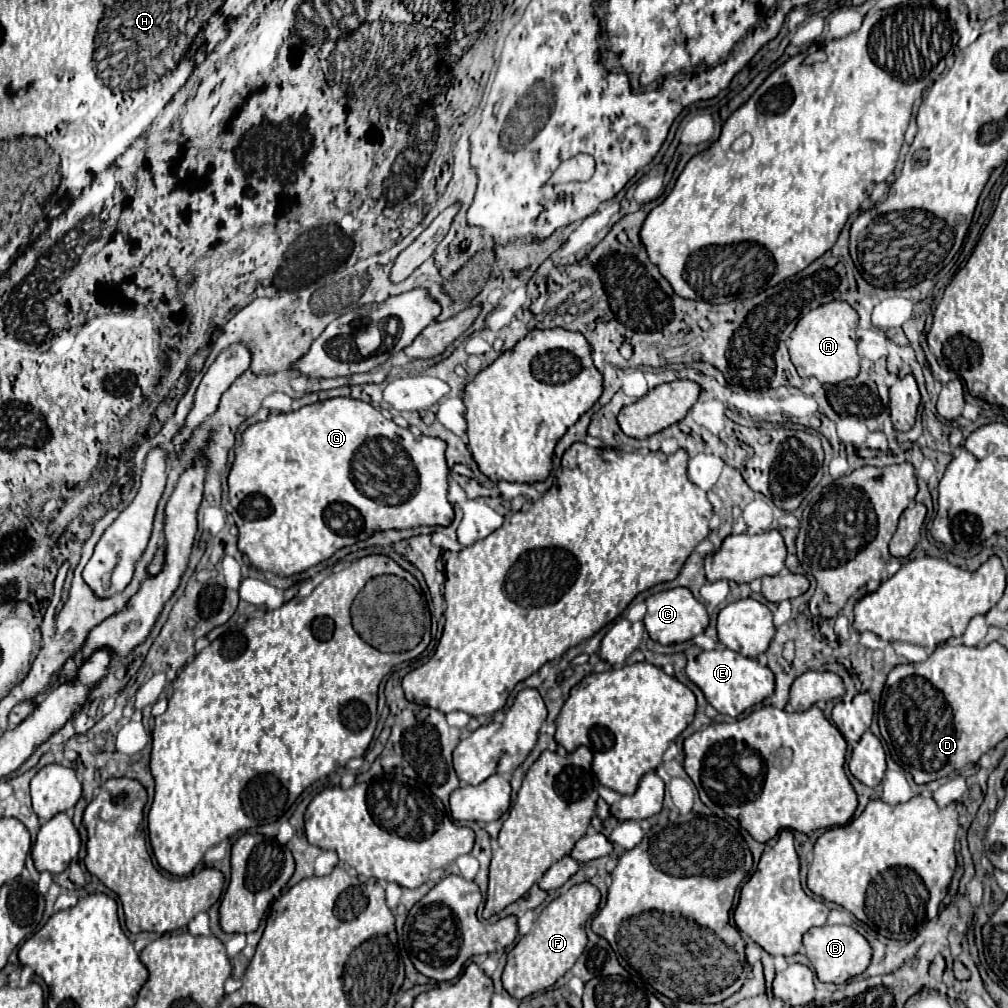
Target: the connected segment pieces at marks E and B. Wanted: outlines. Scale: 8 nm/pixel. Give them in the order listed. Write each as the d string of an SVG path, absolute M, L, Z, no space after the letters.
M713 649L699 653L685 667L687 677L703 691L705 699L721 713L729 717L737 717L749 707L761 703L769 695L773 695L775 677L769 667L761 667L755 659L743 657L731 649Z
M849 925L811 927L803 935L803 947L807 951L809 961L815 967L819 981L825 981L825 983L845 983L845 981L861 975L871 963L871 945L867 943L867 939L861 933L857 933Z

